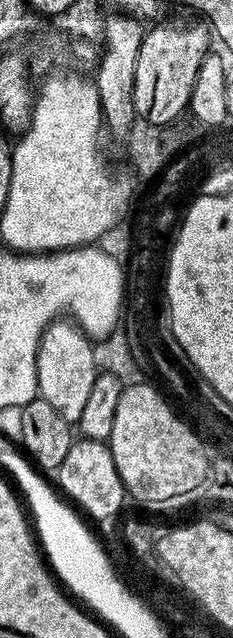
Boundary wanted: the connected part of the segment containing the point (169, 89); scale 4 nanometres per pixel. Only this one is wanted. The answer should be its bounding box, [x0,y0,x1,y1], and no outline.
[132,23,210,124]

